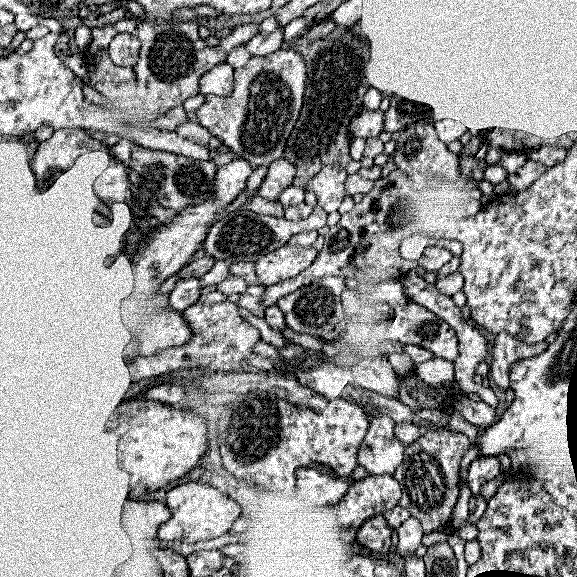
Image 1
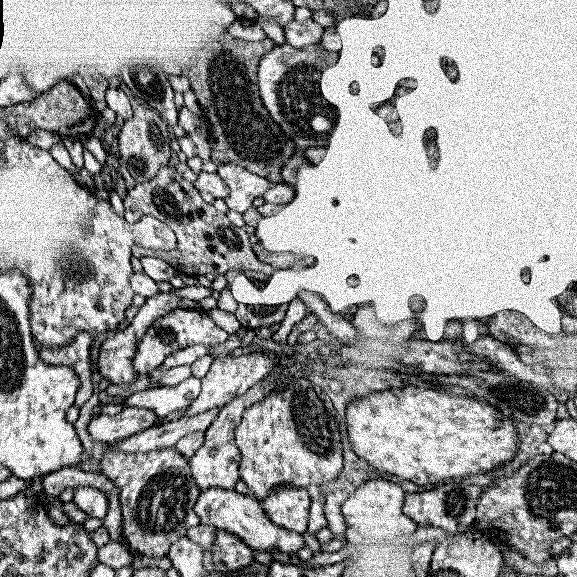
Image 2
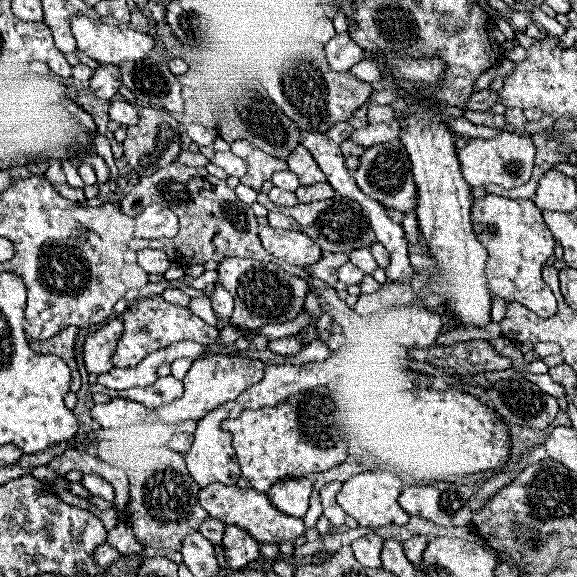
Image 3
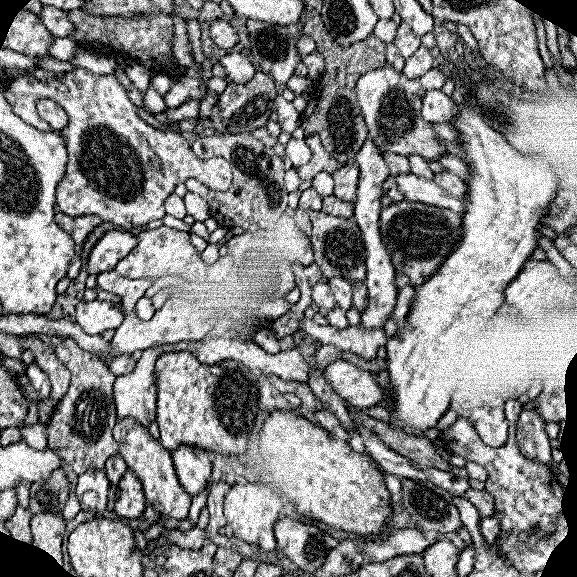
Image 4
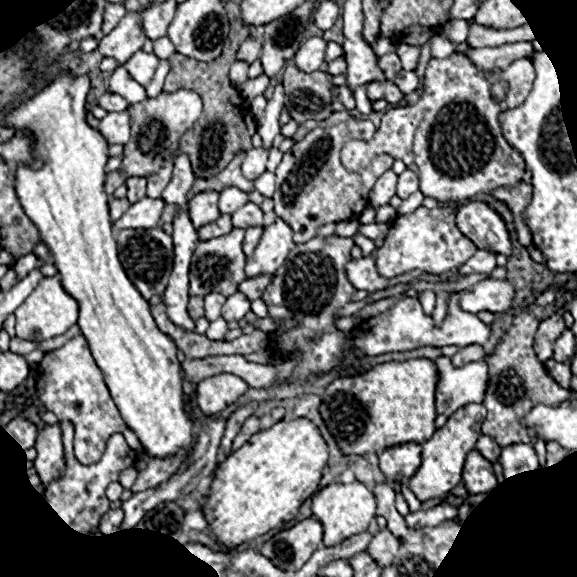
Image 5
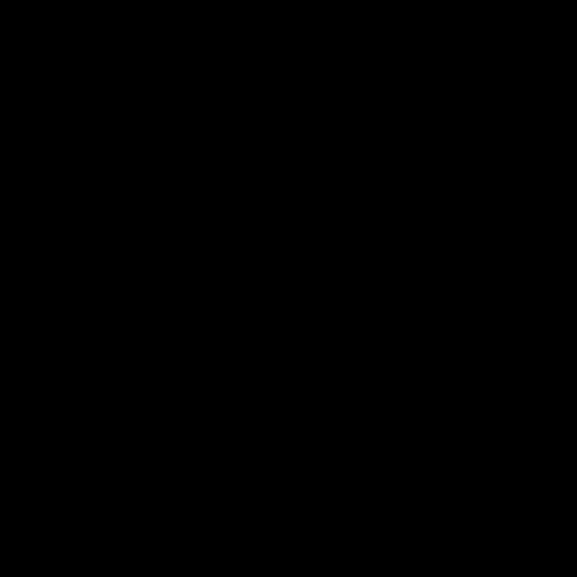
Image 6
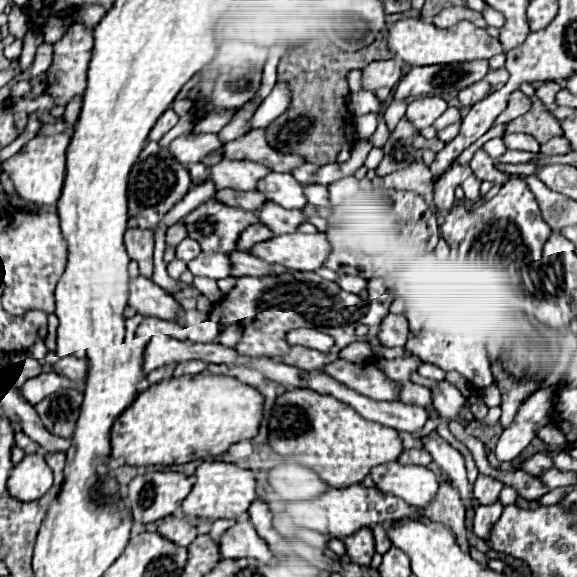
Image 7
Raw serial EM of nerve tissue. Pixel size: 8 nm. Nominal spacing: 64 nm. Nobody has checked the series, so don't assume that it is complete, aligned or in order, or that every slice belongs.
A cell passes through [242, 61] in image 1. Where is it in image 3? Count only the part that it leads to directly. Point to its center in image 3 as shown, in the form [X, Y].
[323, 31]

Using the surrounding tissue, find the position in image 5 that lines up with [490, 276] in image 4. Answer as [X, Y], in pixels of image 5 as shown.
[93, 289]

